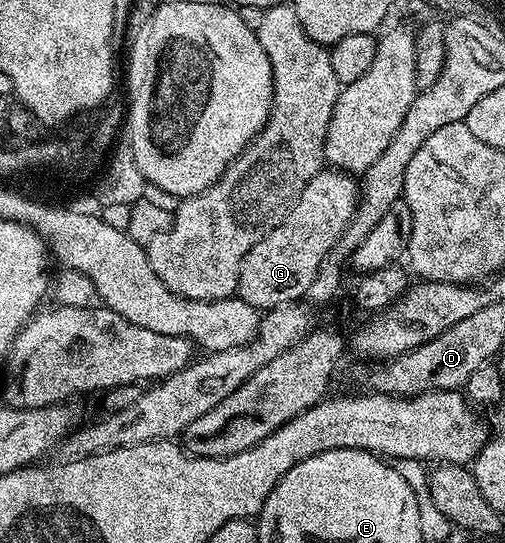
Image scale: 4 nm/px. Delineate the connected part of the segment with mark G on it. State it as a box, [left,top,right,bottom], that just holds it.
[237,168,360,311]

